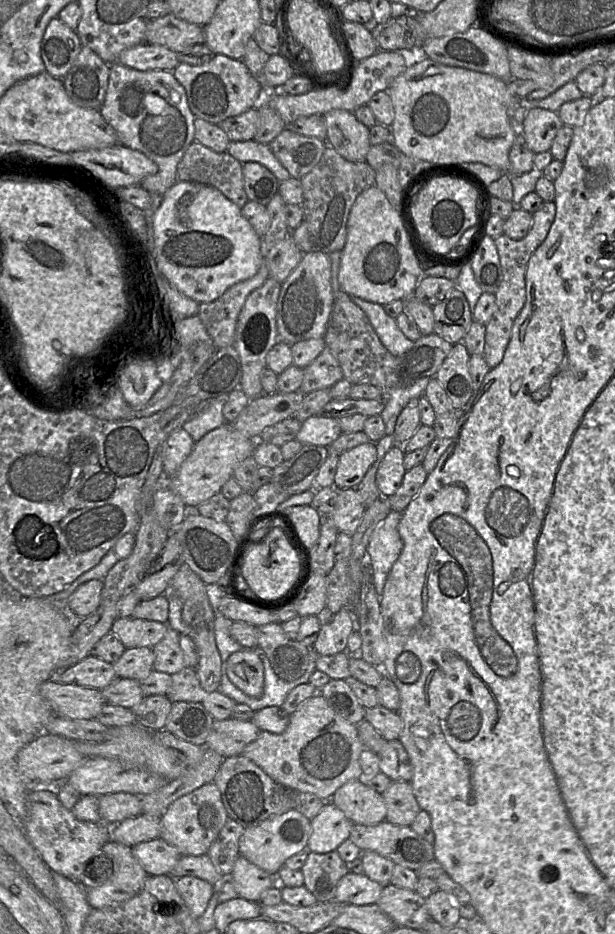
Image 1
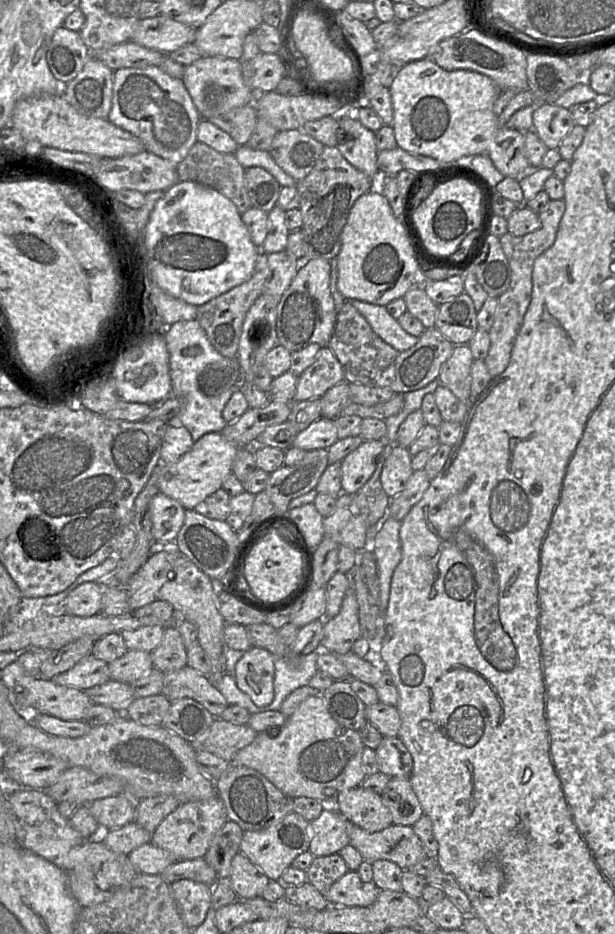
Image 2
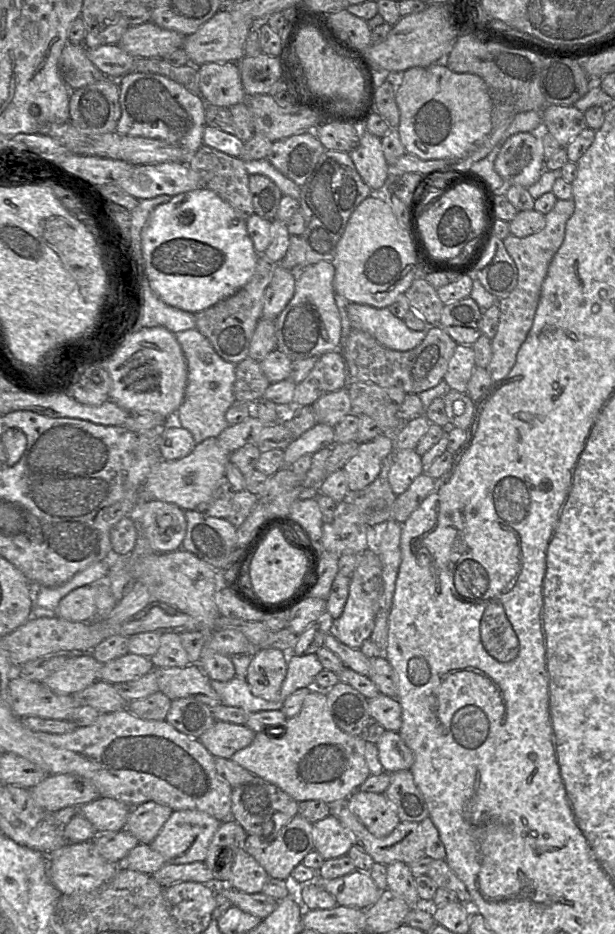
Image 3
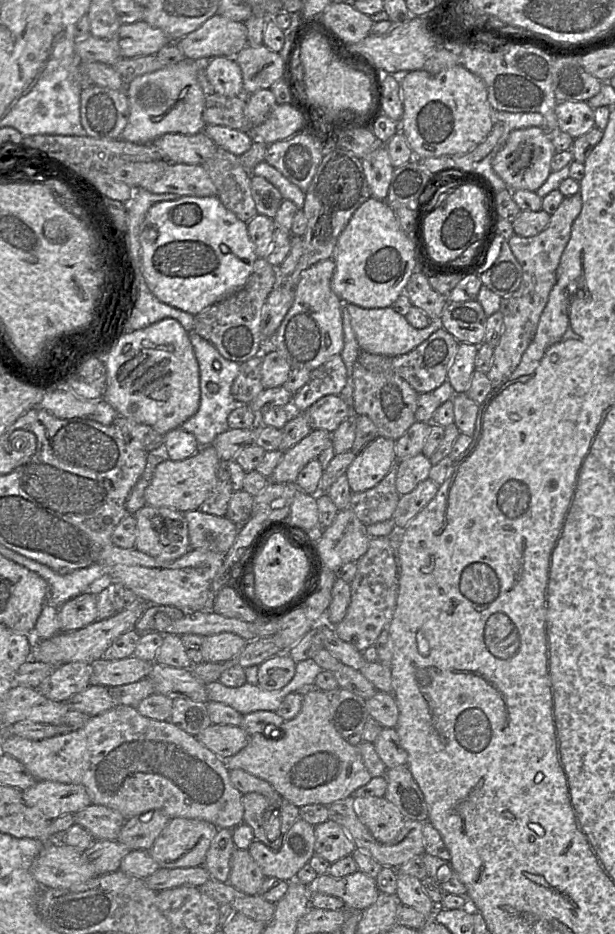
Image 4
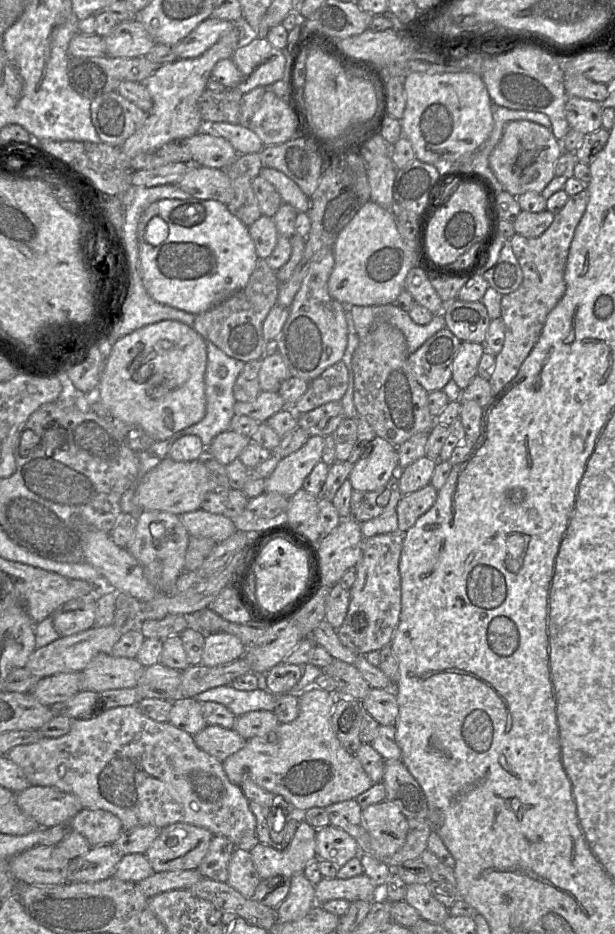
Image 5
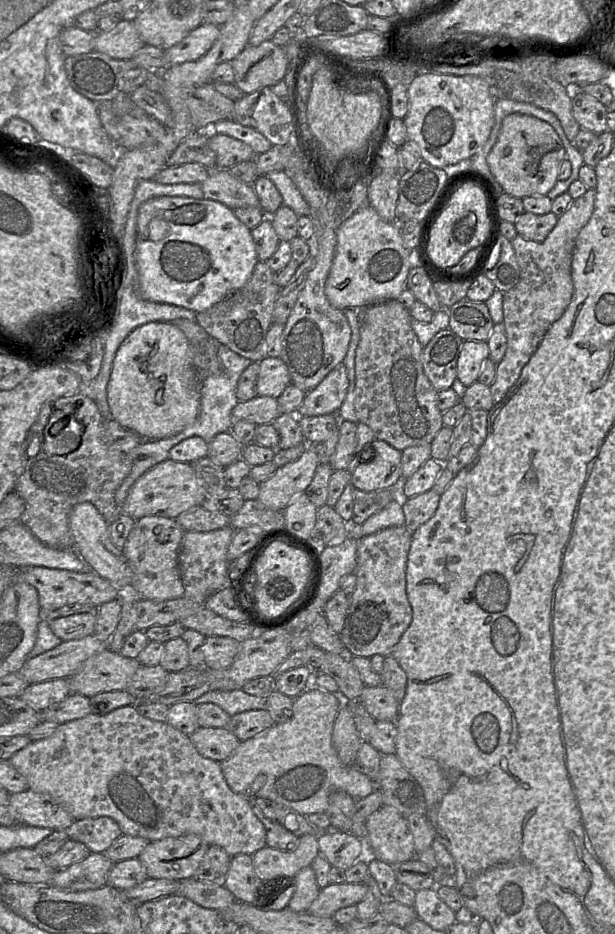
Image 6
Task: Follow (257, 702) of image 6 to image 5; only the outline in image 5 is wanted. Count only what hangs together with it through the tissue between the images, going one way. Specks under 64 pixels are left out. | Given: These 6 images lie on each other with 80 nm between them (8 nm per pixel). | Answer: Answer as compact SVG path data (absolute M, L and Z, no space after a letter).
M256 674L259 687L255 690L238 690L231 685L217 686L199 693L195 698L201 703L218 702L226 706L236 717L250 711L273 711L277 696L263 687L265 674Z

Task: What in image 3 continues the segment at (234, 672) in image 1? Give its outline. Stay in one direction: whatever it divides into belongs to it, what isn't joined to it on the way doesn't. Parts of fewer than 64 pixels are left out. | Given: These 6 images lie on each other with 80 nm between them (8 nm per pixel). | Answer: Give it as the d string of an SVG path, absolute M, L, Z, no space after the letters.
M260 649L251 657L246 680L253 695L267 701L278 699L287 674L288 653Z

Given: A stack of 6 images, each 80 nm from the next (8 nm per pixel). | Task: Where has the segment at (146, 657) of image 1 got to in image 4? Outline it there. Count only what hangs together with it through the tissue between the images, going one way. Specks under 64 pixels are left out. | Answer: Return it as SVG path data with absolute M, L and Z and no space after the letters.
M134 655L118 660L100 659L93 663L91 684L115 687L146 678L153 662L141 660Z

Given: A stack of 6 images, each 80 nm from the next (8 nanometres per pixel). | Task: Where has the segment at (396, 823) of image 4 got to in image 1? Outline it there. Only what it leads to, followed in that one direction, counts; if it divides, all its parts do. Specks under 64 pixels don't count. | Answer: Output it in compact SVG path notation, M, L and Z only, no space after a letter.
M365 778L350 780L330 800L353 824L372 826L386 821L382 794L365 784Z

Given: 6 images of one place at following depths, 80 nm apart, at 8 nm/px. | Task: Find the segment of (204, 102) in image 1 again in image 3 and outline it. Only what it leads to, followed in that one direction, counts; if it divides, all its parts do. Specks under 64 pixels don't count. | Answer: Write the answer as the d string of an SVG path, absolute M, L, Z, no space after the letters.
M209 62L196 67L199 94L206 104L226 107L246 102L248 95L236 62Z

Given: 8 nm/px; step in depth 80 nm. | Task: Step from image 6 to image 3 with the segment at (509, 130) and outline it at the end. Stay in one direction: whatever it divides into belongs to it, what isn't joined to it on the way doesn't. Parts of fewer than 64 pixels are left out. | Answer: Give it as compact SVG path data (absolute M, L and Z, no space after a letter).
M518 132L506 138L494 160L495 171L509 185L529 187L539 180L546 158L537 132Z

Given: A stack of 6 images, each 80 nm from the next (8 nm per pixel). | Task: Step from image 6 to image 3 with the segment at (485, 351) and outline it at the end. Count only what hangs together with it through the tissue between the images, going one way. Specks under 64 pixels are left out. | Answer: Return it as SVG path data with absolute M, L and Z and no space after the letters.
M458 344L449 361L443 381L451 390L466 393L475 367L473 347L468 344Z

